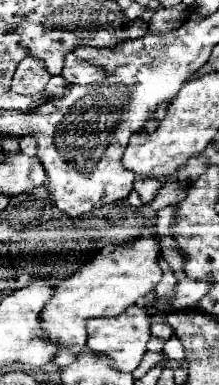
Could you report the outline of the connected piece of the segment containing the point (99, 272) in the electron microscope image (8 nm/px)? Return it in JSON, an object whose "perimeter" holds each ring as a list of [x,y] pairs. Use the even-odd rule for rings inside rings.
{"perimeter":[[[144,235],[134,243],[122,245],[114,251],[100,251],[82,269],[66,279],[58,279],[54,295],[40,311],[44,339],[70,347],[80,353],[86,345],[86,319],[90,317],[116,317],[126,307],[134,305],[140,297],[150,293],[162,279],[158,239]]]}

